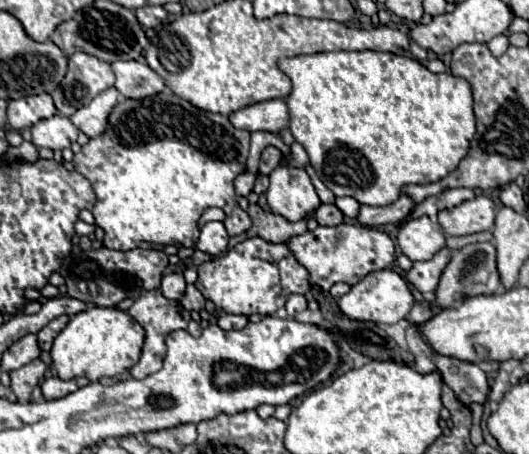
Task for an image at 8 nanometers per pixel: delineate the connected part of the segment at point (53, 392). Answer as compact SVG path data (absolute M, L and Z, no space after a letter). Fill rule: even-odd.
M49 377L49 379L45 379L41 383L41 391L43 391L43 397L51 401L51 399L61 399L61 397L77 391L79 387L83 387L87 383L89 381L85 377L81 377L81 379L69 379L69 381L61 381L59 377Z

